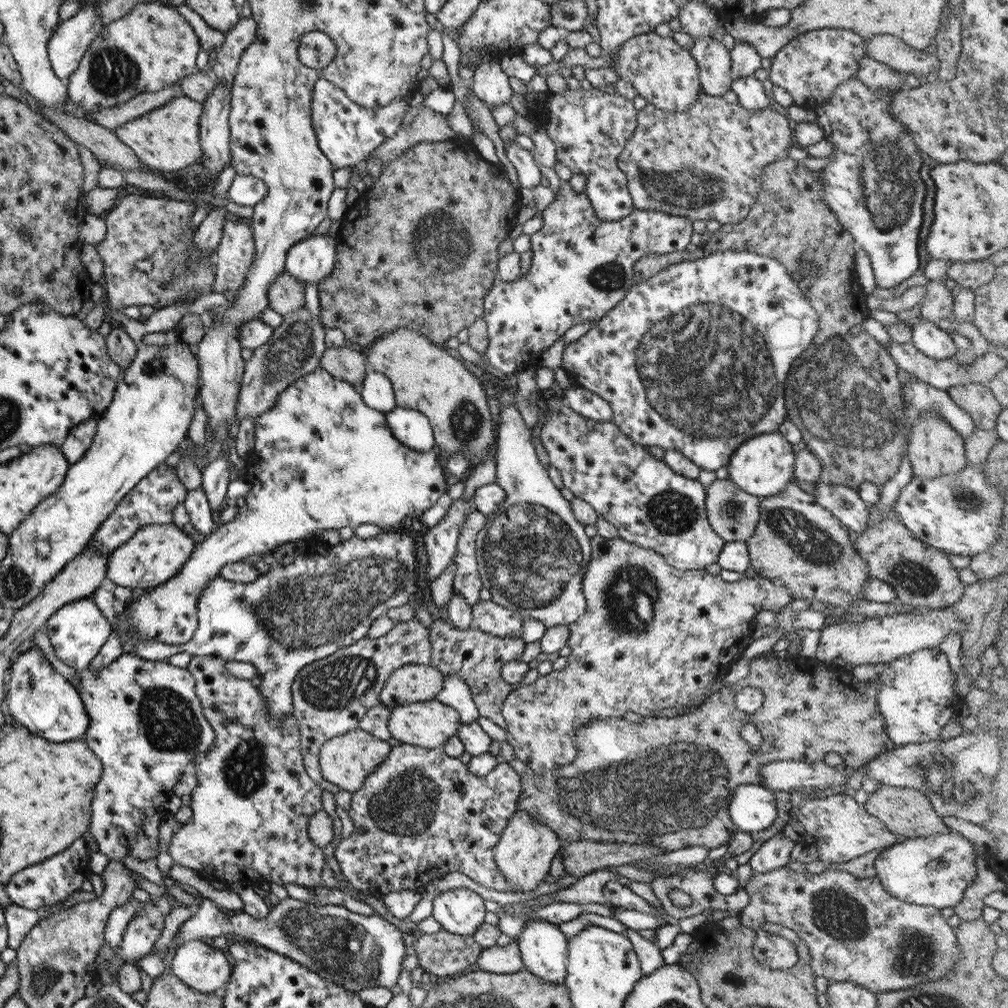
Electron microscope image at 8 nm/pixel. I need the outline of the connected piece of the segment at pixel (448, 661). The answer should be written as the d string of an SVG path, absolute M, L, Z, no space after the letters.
M443 614L431 621L428 636L431 646L429 665L436 668L444 678L451 675L458 677L468 686L479 716L489 718L499 728L504 729L505 721L500 713L501 703L511 688L501 679L499 670L505 662L520 658L525 644L521 637L491 636L474 627L459 629L449 623Z

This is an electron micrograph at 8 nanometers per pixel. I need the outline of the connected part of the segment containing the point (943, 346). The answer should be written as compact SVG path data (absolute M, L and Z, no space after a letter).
M919 317L909 327L911 344L927 358L940 362L945 358L952 358L955 354L955 344L949 333L939 329L929 320Z

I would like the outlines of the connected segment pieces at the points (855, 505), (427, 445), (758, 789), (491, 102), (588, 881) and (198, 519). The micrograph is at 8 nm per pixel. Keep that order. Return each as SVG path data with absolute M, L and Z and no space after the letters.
M815 483L815 488L810 489L815 502L828 510L851 534L863 533L865 525L869 523L869 506L861 501L857 495L857 489L841 485L829 485L828 483Z
M394 407L384 414L384 424L404 448L415 452L435 449L428 419L421 412Z
M740 784L735 787L728 804L728 815L737 830L759 832L775 820L773 793L760 784Z
M487 61L474 68L472 91L487 105L490 112L494 106L505 104L510 99L512 92L507 78L507 74L500 68L499 61Z
M601 869L575 880L570 887L559 889L555 892L559 903L601 903L609 906L609 902L603 898L601 890L607 882L618 880L617 874L607 869Z
M201 486L188 490L182 505L185 507L189 522L196 533L204 535L206 539L216 526L216 518L211 516L211 507L209 507L209 501L203 492Z

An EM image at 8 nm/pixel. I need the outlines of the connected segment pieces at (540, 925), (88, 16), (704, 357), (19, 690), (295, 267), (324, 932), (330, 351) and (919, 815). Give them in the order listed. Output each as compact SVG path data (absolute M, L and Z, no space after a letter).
M527 920L518 935L523 969L551 986L564 984L567 944L557 925L545 920Z
M81 2L79 10L71 18L61 21L51 34L46 46L46 54L51 71L63 84L78 68L79 62L101 31L101 18L95 3Z
M725 249L669 265L647 280L631 285L623 299L617 301L591 329L575 342L565 345L561 367L571 384L590 390L607 402L612 413L612 424L628 440L643 448L654 446L663 451L675 450L687 457L696 468L714 472L727 465L731 453L739 444L752 436L778 431L778 427L786 420L783 381L787 378L791 363L805 351L811 339L815 338L818 328L819 320L815 310L803 292L799 292L796 277L789 275L779 261L745 250Z
M34 642L31 648L15 657L9 670L4 686L4 702L16 726L23 726L29 733L54 743L83 739L89 717L77 689L53 671Z
M311 234L293 244L285 254L284 270L301 284L316 286L335 262L335 238L329 234Z
M288 897L279 901L261 919L242 912L232 912L228 918L223 918L221 913L223 910L215 903L203 898L197 912L175 932L168 948L177 948L189 940L213 939L221 934L235 933L272 952L287 956L287 959L303 965L311 972L317 972L319 977L335 981L348 991L357 993L363 988L374 986L391 990L397 985L405 957L405 939L400 930L379 915L360 916L343 906L314 906Z
M345 346L328 348L321 354L319 364L332 377L352 383L359 392L366 367L364 354Z
M880 784L873 793L861 796L861 805L867 814L880 820L891 832L901 838L917 838L947 833L948 828L929 804L928 797L911 787Z

